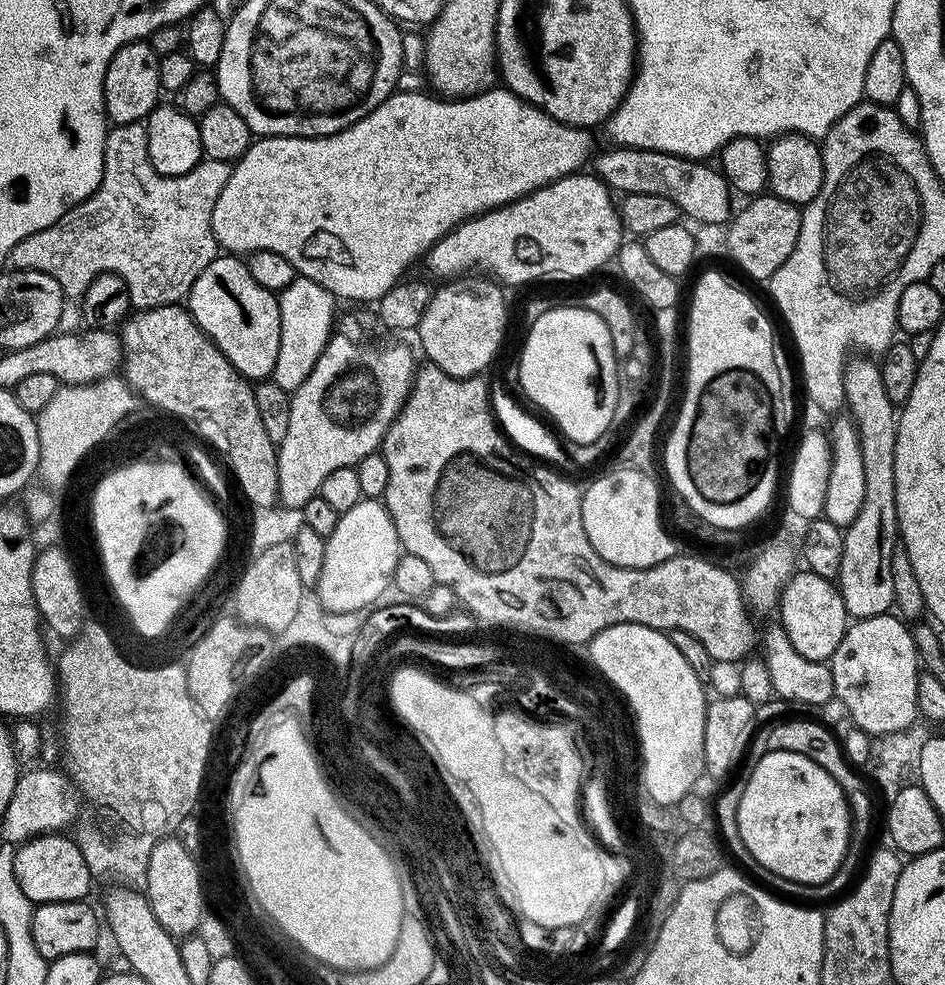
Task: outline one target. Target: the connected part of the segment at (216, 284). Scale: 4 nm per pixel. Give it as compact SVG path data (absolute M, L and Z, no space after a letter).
M221 258L211 260L202 270L196 272L196 281L186 297L186 307L192 313L194 322L222 350L222 354L233 364L244 379L249 382L267 381L273 375L279 348L279 302L277 293L266 290L254 282L242 270L239 259Z

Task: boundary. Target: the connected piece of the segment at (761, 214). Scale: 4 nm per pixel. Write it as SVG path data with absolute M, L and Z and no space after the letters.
M757 194L739 209L733 211L732 217L718 224L718 236L713 240L713 249L707 257L709 261L718 262L725 269L737 268L744 276L752 280L767 282L782 266L782 258L792 245L792 236L796 233L796 221L791 207L774 198Z

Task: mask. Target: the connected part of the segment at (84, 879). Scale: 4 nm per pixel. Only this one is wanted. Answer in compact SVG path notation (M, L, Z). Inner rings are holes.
M45 834L33 836L31 840L16 848L14 874L22 894L30 898L33 905L53 904L54 902L83 901L92 888L92 872L84 852L71 840L68 834Z

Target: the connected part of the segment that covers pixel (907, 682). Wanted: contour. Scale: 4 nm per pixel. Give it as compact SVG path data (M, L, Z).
M885 614L871 616L865 620L853 619L849 623L838 650L834 650L830 661L834 678L835 699L844 703L852 720L869 737L886 735L888 732L903 732L911 729L918 720L918 678L922 671L920 655L916 653L916 643L912 628L899 615Z

